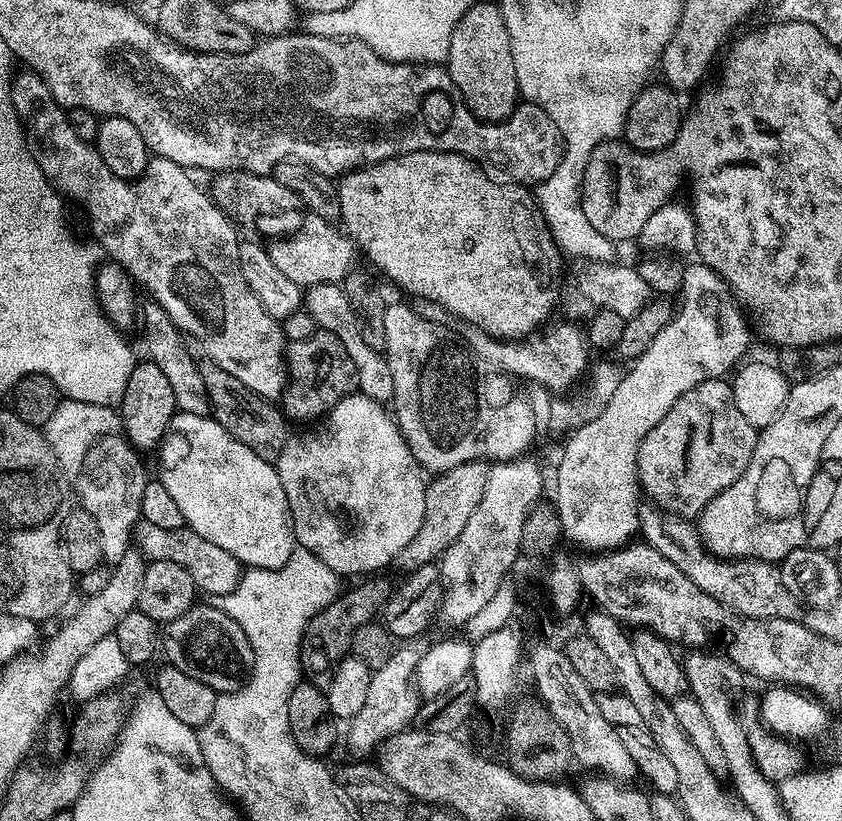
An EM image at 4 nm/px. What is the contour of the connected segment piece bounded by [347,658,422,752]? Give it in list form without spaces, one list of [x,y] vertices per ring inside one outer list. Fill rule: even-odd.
[[[400,660],[386,662],[382,670],[373,672],[370,678],[370,691],[366,693],[366,706],[347,725],[348,744],[360,752],[375,749],[383,740],[397,736],[415,721],[422,703],[422,697],[415,681],[415,668],[396,668]]]

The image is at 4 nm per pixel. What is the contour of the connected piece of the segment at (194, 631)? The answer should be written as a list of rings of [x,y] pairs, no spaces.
[[[203,602],[197,603],[188,611],[185,616],[172,620],[166,625],[162,632],[162,652],[168,655],[167,660],[171,667],[182,670],[182,674],[190,674],[190,678],[195,678],[197,682],[202,682],[210,686],[217,694],[225,692],[236,692],[244,684],[248,683],[252,667],[254,666],[254,650],[238,622],[224,613],[223,608],[213,606]]]

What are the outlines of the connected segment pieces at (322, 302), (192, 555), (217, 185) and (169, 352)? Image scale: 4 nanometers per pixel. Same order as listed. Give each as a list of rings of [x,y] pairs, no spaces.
[[[319,284],[309,288],[303,297],[302,304],[314,318],[319,331],[334,334],[334,338],[342,342],[350,362],[354,362],[359,395],[374,399],[380,405],[387,405],[394,394],[394,378],[390,378],[390,366],[381,353],[370,350],[370,346],[362,342],[362,334],[356,324],[356,315],[350,310],[350,302],[346,298],[343,287],[340,284]]]
[[[141,520],[136,525],[135,535],[138,537],[138,548],[149,561],[174,562],[174,566],[182,566],[190,578],[194,578],[197,589],[213,598],[230,594],[238,586],[242,575],[242,565],[234,554],[222,550],[222,546],[214,546],[214,542],[206,542],[202,534],[198,534],[187,526],[178,530],[161,530],[159,526],[150,526],[150,522]]]
[[[221,172],[210,187],[210,195],[216,205],[227,212],[233,221],[241,225],[249,224],[252,228],[272,228],[272,236],[283,237],[294,234],[304,224],[305,209],[300,198],[282,182],[278,182],[270,174],[259,176],[253,172]]]
[[[148,298],[145,301],[145,304],[141,303],[138,308],[138,327],[140,326],[140,336],[144,339],[143,355],[152,360],[154,366],[158,366],[158,370],[162,370],[163,376],[169,380],[179,411],[199,416],[209,415],[208,395],[202,382],[200,365],[182,344],[184,333],[170,318],[170,314],[166,314],[166,310],[162,310],[162,306],[158,306],[155,300]]]

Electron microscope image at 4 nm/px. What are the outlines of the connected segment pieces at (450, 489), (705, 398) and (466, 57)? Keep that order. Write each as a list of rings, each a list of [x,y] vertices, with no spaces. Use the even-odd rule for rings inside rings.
[[[471,460],[465,464],[454,466],[443,474],[437,475],[436,480],[424,489],[426,498],[426,514],[422,518],[422,526],[418,526],[418,534],[406,542],[406,546],[396,555],[395,567],[405,568],[405,573],[411,574],[416,569],[427,564],[436,564],[444,551],[449,548],[466,530],[466,522],[470,522],[470,514],[478,510],[478,502],[482,502],[482,493],[486,491],[486,478],[489,465],[482,460]]]
[[[701,386],[691,388],[688,393],[682,394],[672,406],[669,413],[640,444],[637,454],[637,470],[639,472],[638,484],[643,495],[649,496],[660,508],[673,512],[676,516],[699,517],[700,512],[722,490],[726,490],[746,470],[749,453],[740,445],[732,424],[728,421],[730,408],[716,392],[711,392],[711,387]]]
[[[473,2],[452,28],[448,43],[446,71],[456,95],[477,120],[507,120],[517,107],[518,89],[510,54],[510,38],[506,34],[499,3]]]

